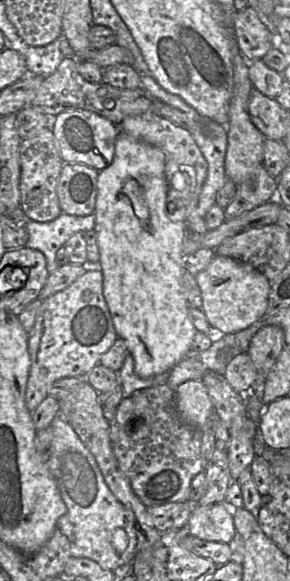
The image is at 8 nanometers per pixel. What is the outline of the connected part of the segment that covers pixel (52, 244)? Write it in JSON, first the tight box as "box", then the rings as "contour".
{"box":[23,212,95,273],"contour":[[[62,212],[50,222],[24,220],[23,227],[28,233],[25,247],[42,252],[46,268],[51,273],[59,267],[56,263],[57,250],[75,233],[93,230],[95,215],[74,216]]]}

